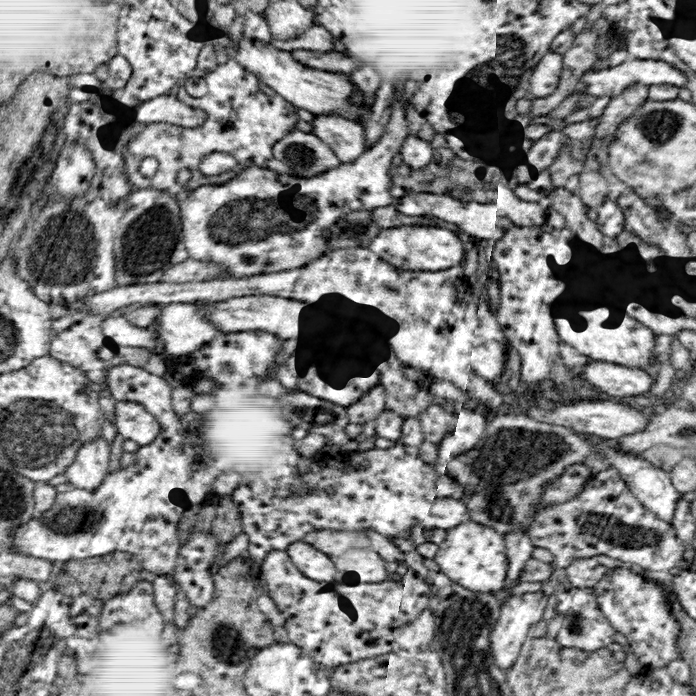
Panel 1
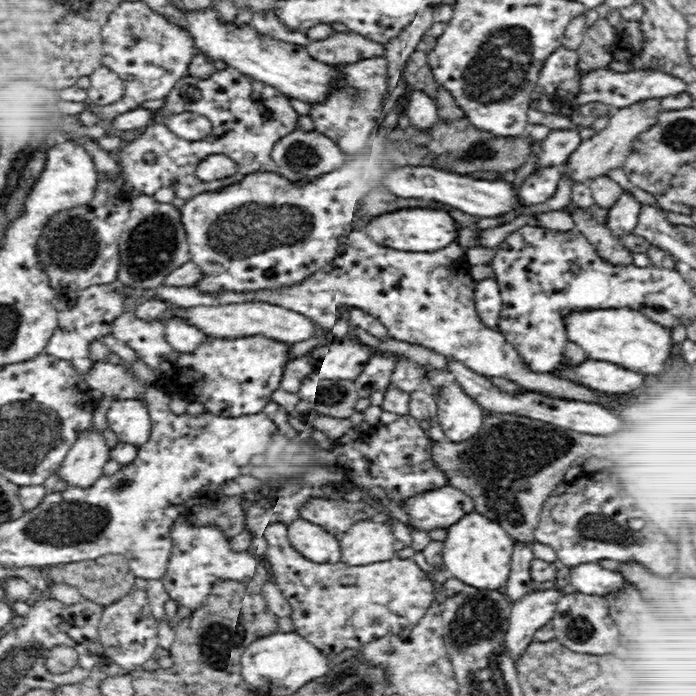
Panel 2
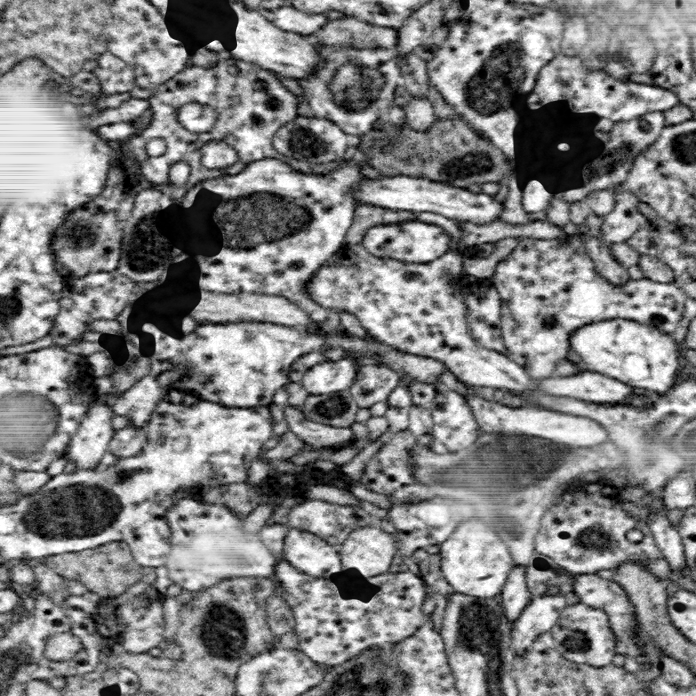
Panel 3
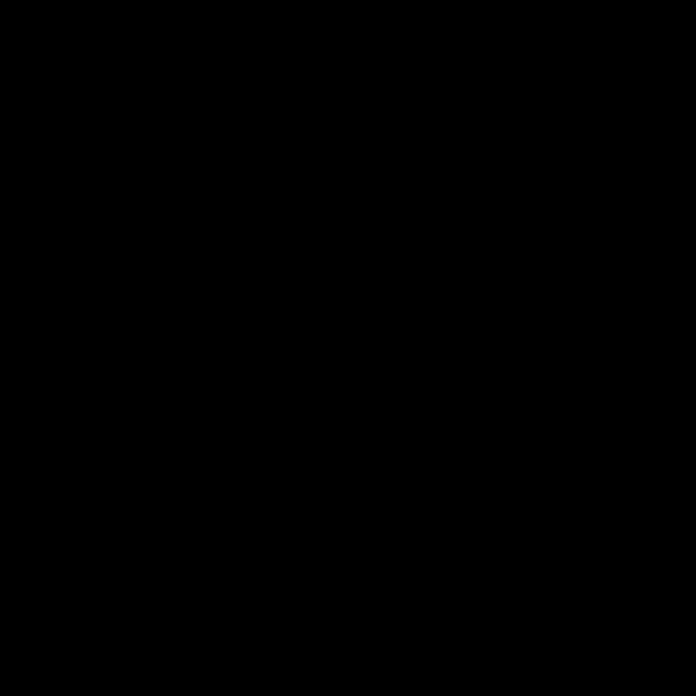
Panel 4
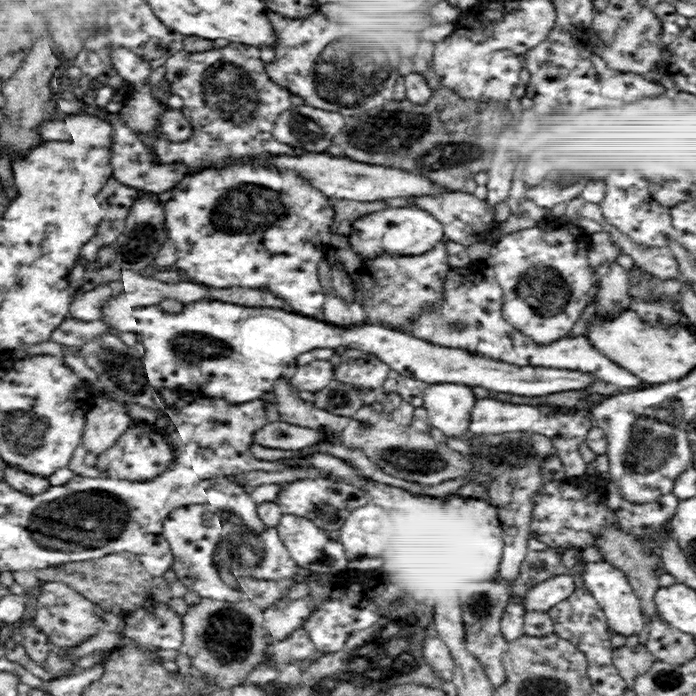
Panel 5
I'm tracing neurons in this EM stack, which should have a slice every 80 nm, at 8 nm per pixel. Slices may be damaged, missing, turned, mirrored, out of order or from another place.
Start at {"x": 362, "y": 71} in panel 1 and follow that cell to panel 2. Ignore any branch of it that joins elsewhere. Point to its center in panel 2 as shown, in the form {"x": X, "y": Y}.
{"x": 348, "y": 118}

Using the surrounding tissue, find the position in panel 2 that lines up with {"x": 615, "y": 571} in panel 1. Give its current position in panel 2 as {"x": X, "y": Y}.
{"x": 616, "y": 576}

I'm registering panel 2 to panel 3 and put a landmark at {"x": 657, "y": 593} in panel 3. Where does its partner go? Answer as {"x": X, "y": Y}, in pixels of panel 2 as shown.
{"x": 660, "y": 582}

